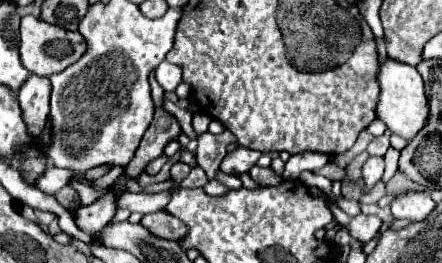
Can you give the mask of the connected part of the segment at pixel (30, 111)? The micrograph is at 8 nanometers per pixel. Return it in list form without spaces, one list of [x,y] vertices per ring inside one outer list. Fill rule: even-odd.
[[[30,74],[24,86],[20,86],[18,92],[20,108],[24,112],[24,122],[28,124],[28,134],[34,138],[40,136],[46,124],[44,120],[50,114],[50,90],[52,90],[50,80],[34,74]]]

